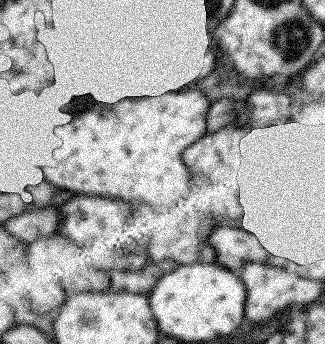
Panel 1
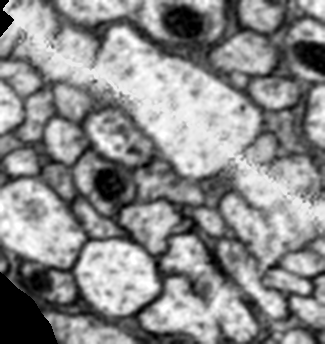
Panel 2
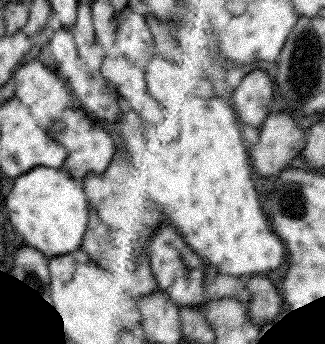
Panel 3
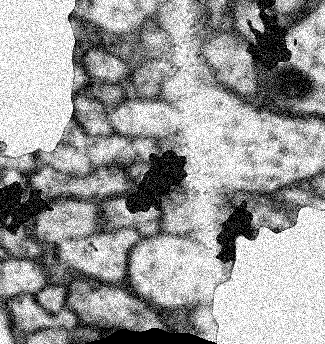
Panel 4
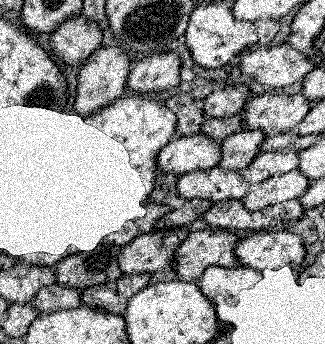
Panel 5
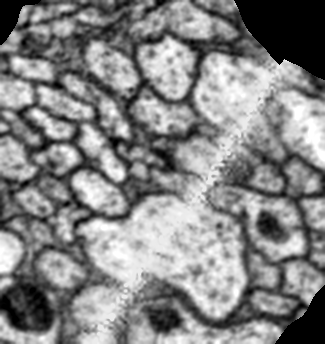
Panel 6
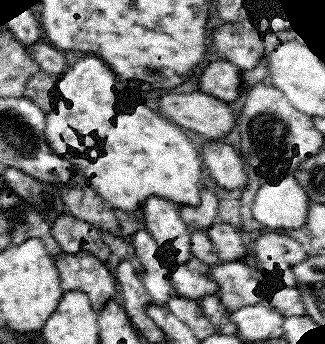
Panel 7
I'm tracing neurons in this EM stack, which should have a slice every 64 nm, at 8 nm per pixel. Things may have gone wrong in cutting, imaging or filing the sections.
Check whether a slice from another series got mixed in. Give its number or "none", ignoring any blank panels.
none

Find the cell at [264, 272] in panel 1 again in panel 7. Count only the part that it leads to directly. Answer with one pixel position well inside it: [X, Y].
[72, 331]

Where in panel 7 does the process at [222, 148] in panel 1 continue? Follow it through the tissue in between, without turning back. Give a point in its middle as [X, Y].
[163, 222]

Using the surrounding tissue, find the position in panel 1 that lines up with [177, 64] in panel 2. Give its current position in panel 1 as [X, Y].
[95, 121]

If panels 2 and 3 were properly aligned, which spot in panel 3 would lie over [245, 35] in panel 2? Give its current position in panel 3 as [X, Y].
[299, 143]

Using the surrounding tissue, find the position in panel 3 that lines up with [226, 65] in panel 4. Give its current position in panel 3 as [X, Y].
[268, 149]

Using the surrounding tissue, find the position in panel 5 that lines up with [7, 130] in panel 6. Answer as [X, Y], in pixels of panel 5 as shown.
[289, 133]

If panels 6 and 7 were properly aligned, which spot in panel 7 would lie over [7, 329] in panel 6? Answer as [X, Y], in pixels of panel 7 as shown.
[298, 123]

